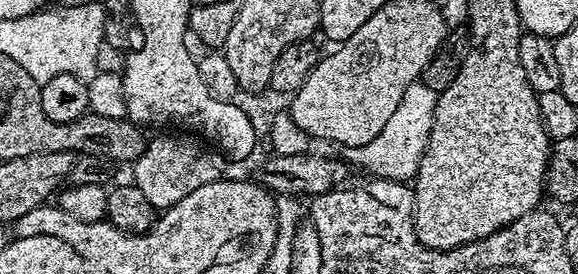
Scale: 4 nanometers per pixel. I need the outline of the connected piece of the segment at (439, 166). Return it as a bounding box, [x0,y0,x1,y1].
[419,34,549,248]

